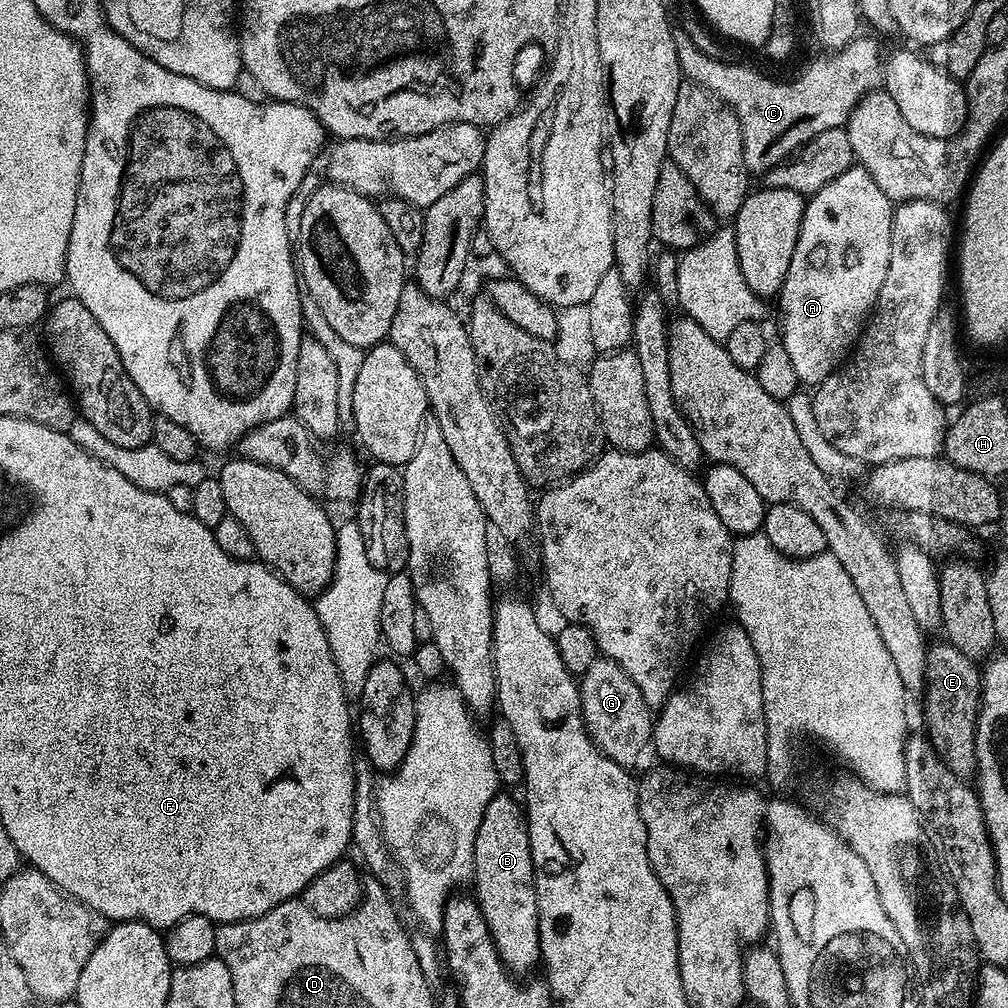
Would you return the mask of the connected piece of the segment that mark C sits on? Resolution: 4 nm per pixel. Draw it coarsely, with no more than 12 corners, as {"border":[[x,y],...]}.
{"border":[[674,31],[680,71],[731,106],[749,173],[847,125],[882,84],[857,38],[779,84]]}

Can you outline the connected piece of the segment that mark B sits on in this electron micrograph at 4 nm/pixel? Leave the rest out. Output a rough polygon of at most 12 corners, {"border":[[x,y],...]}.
{"border":[[497,794],[474,838],[474,899],[513,974],[541,963],[521,801]]}

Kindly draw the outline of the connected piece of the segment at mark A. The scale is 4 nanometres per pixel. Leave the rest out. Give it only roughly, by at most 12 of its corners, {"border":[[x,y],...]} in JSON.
{"border":[[807,197],[778,293],[801,385],[844,363],[890,270],[893,201]]}

